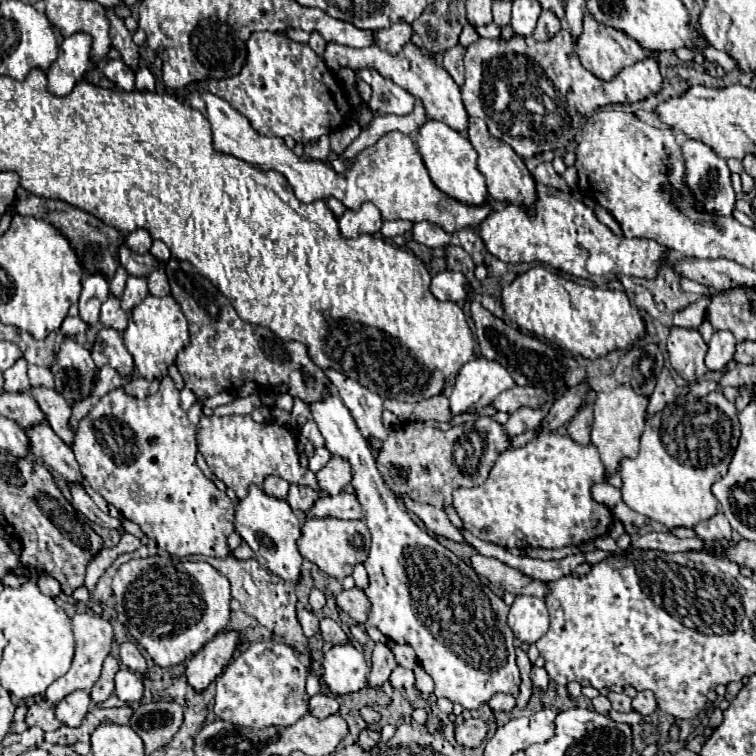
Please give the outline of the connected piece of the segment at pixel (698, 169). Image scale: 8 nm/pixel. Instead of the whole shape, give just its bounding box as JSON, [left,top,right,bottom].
[682,140,736,216]

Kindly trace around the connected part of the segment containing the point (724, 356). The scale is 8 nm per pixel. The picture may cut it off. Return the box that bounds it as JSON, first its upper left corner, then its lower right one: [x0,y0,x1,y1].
[706,332,736,370]

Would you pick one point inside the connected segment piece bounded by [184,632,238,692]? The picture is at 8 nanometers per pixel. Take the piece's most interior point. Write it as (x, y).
(200, 672)

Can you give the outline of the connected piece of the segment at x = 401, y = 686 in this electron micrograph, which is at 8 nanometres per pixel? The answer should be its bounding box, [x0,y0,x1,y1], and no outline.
[390,666,414,690]

